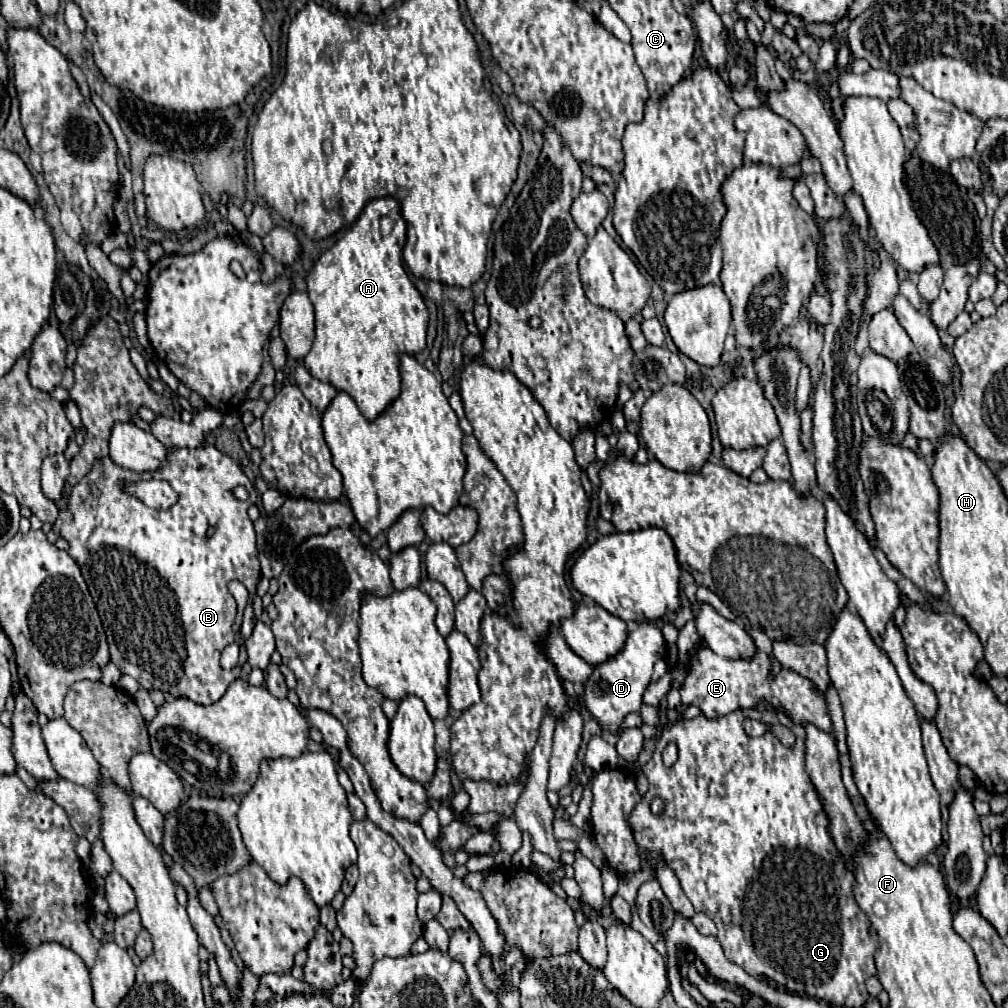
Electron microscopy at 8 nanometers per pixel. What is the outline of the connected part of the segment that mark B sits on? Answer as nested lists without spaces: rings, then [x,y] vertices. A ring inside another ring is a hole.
[[[202,444],[198,448],[168,448],[166,458],[164,466],[156,472],[124,470],[116,466],[110,456],[94,460],[92,470],[76,486],[72,486],[68,504],[60,510],[52,530],[70,544],[68,554],[80,566],[92,600],[96,602],[116,668],[122,674],[132,676],[146,690],[160,690],[166,696],[188,698],[196,704],[214,704],[224,696],[226,688],[240,678],[242,664],[246,662],[246,648],[240,646],[240,662],[234,670],[224,672],[218,666],[220,652],[234,642],[232,622],[236,616],[236,602],[226,588],[230,580],[240,580],[250,592],[250,600],[244,610],[242,638],[248,638],[254,628],[252,600],[260,580],[260,560],[248,508],[256,502],[256,488],[242,468],[212,444]],[[146,478],[168,480],[178,494],[178,502],[168,510],[154,510],[120,490],[118,482],[122,480],[128,482]],[[236,486],[244,486],[248,490],[250,498],[246,502],[234,496],[232,490]],[[212,524],[216,524],[218,530],[208,536],[206,530]]]

